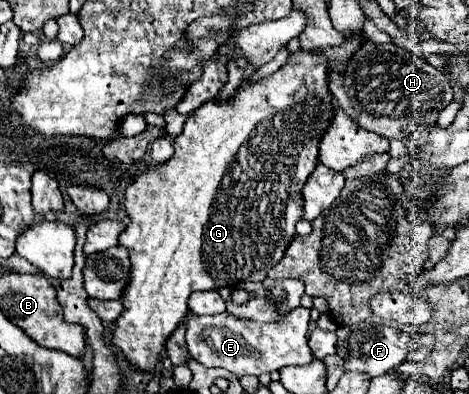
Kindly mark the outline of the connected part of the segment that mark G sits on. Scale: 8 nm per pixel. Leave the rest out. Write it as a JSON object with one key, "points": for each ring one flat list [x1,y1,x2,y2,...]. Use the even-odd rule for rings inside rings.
{"points":[[351,34,345,38,345,42,339,48,321,48,315,52,293,52,289,56,289,62,285,66,281,66,275,74,255,82,255,84,247,84,243,82,237,88,237,94,231,100,211,100,205,102,203,106,199,106,185,122,185,128,181,132,181,136,175,138,175,154,163,162,163,164,155,164,151,168,147,168,143,174,137,176,135,184,129,184,125,190,125,214,129,216,129,224,123,230,123,234,119,236,119,246,127,248,129,258,131,258,131,278,127,282,127,286,123,288,123,296,119,298,123,302,123,314,119,314,119,318,115,320,115,330,113,330,113,338,111,342,121,350,121,354,141,372,153,372,157,362,161,360,161,352,165,348,167,338,175,332,175,328,179,324,185,322,187,316,187,300,191,296,191,292,197,290,219,290,223,286,231,286,235,288,237,284,243,282,261,282,263,278,267,278,267,270,271,270,271,266,279,264,279,260,283,258,287,246,291,244,293,236,295,236,295,224,297,220,303,216,303,194,301,188,307,182,309,174,315,170,317,166,317,158,319,158,319,142,323,138,323,134,327,132,327,126,333,118,333,96,329,92,329,72,341,72,341,68,347,66,349,58,359,50,359,46,363,44,363,36]]}

